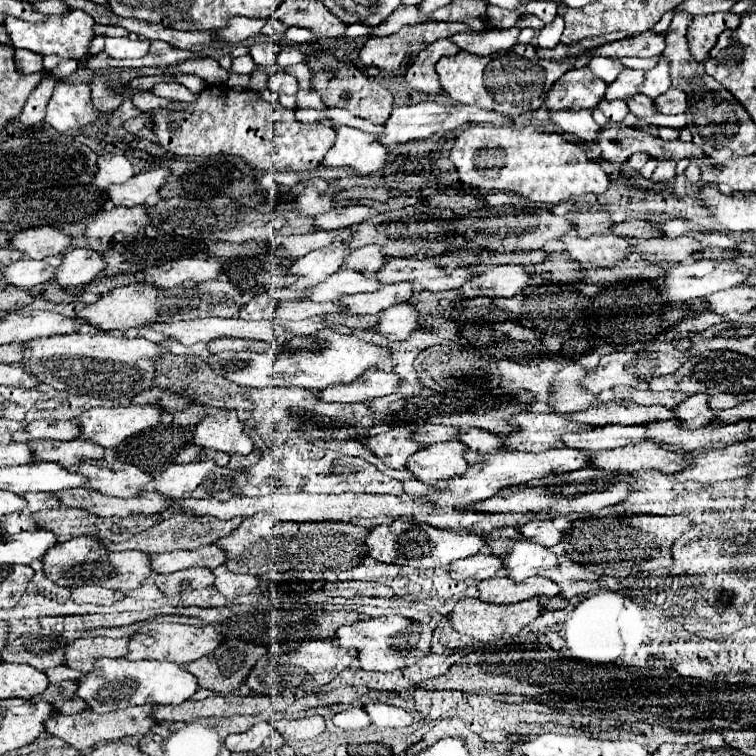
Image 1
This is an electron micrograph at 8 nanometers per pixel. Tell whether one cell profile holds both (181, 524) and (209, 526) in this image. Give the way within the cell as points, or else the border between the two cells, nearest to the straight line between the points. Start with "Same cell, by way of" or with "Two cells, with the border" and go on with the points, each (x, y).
Same cell, by way of (207, 527)

